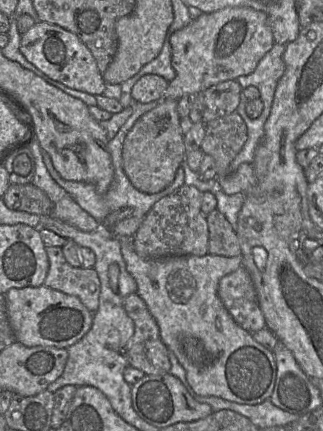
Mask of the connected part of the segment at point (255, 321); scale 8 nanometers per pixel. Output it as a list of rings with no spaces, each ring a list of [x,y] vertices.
[[[243,266],[220,279],[218,297],[244,330],[254,333],[266,327],[253,281]]]

